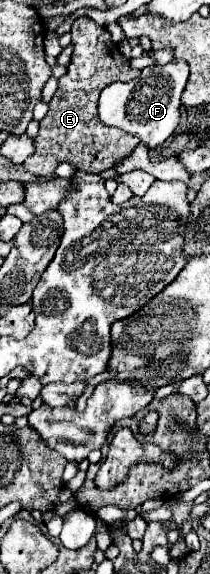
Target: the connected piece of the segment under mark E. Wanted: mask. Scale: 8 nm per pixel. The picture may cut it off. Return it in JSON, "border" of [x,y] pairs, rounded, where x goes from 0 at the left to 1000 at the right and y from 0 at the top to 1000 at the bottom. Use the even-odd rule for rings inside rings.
{"border":[[[381,28],[343,42],[343,105],[314,129],[276,139],[276,157],[238,174],[229,199],[190,213],[190,233],[162,240],[162,268],[124,275],[114,293],[190,310],[248,310],[257,296],[286,282],[324,282],[371,296],[410,300],[486,300],[533,293],[590,272],[610,272],[667,247],[657,240],[543,226],[524,220],[486,220],[467,206],[467,164],[524,143],[552,139],[629,139],[657,132],[657,122],[629,122],[610,101],[571,94],[552,77],[524,66],[524,56],[467,45],[419,28]]]}

